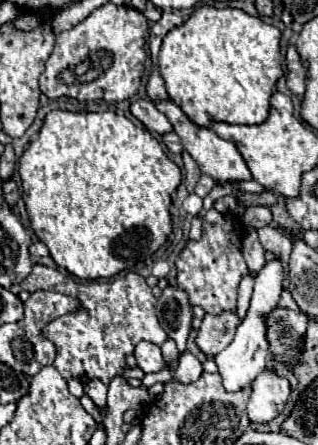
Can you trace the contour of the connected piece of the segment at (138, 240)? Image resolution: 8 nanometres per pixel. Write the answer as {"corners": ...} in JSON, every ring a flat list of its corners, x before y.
{"corners":[[52,110,46,114,44,124,38,132,38,138,32,140,28,144,28,148,24,150,20,162,18,162,18,174,22,180,22,200,26,204,28,210,28,218,30,218,30,226,34,230,34,234,38,236,40,242,44,242,50,250,52,260,68,270,70,274,84,278,84,280,96,280,96,278,110,278,122,270,130,270,134,268,140,260,150,258,168,238,168,234,172,232,172,224,170,224,170,204,172,204,172,194,176,192,182,176,180,176,180,168,164,154,162,146,158,144,158,140,154,140,150,136,150,132,144,126,136,126,134,122,130,122,126,116,120,116,116,112,68,112,68,110]]}

